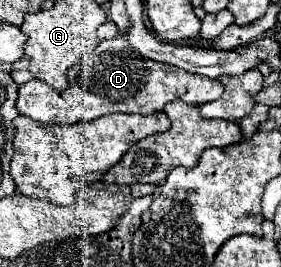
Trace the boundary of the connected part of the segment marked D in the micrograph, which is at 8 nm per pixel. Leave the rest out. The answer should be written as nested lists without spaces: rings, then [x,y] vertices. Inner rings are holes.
[[[123,37],[101,41],[89,57],[83,57],[79,59],[79,63],[73,63],[73,67],[69,67],[67,79],[67,89],[53,89],[37,79],[19,85],[17,111],[39,123],[53,125],[91,121],[107,113],[151,115],[155,111],[163,111],[163,107],[173,99],[201,105],[223,95],[221,81],[181,71],[175,65],[145,59],[139,53],[131,51],[129,43]]]

